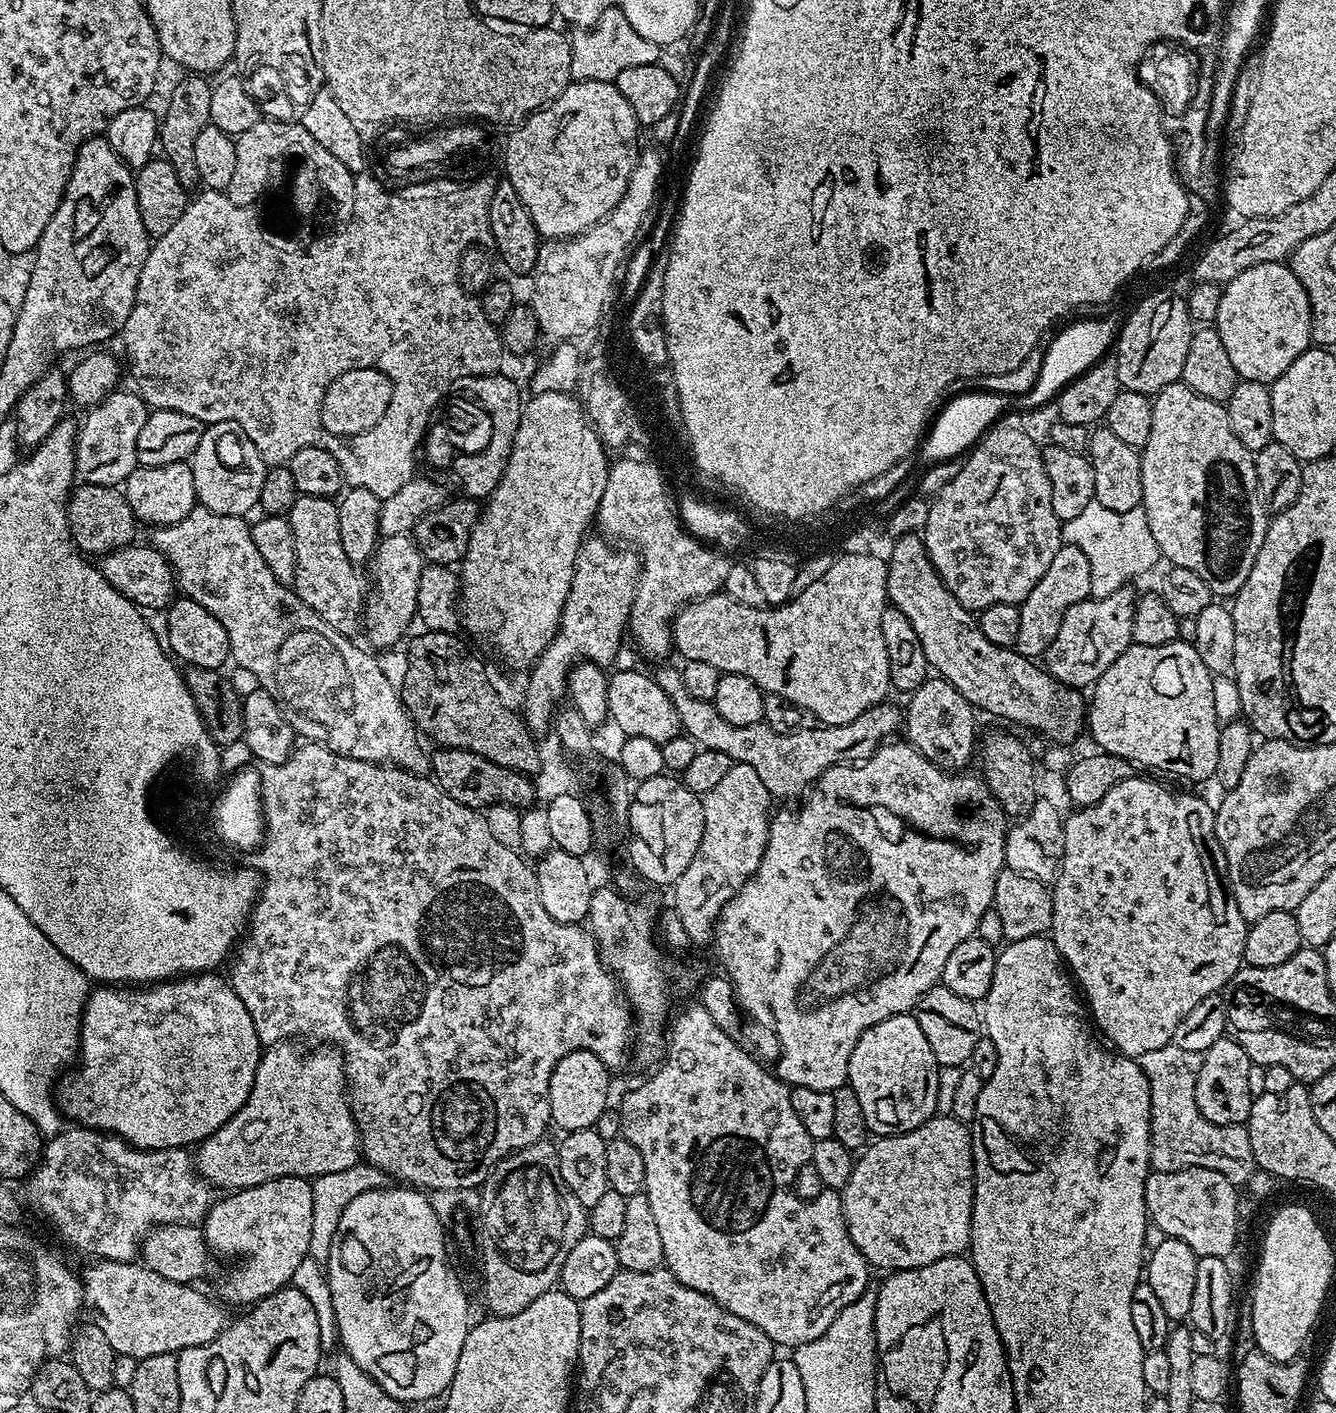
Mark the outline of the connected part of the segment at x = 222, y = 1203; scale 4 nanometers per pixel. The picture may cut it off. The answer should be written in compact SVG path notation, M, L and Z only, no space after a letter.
M283 1176L233 1191L208 1209L202 1231L209 1249L215 1255L236 1256L236 1269L224 1284L223 1299L229 1305L251 1306L293 1283L294 1270L309 1259L310 1225L318 1215L315 1194L311 1179Z

